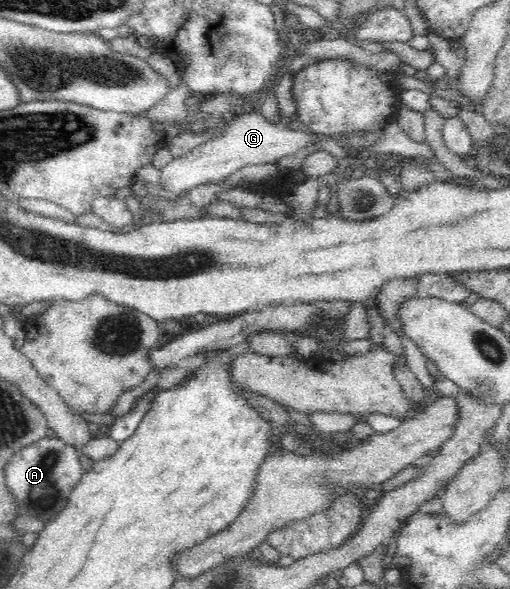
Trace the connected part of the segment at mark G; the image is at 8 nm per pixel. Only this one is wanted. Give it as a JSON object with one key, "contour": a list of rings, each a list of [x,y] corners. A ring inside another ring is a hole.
{"contour":[[[260,112],[230,115],[225,126],[225,133],[181,158],[174,158],[171,163],[159,169],[160,187],[165,191],[180,194],[204,182],[218,182],[227,179],[239,169],[252,165],[274,164],[283,157],[295,155],[311,145],[319,147],[316,136],[291,130],[283,125],[271,123]]]}

